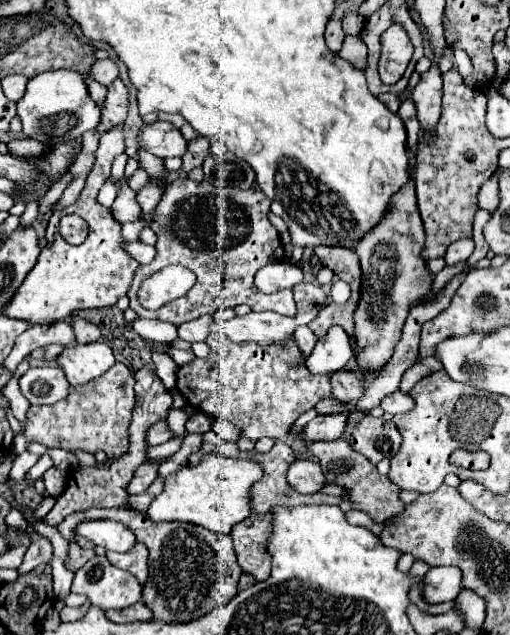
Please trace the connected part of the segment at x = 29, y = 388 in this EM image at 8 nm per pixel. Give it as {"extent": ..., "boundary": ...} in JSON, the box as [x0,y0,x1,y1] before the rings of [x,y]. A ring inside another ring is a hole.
{"extent":[20,366,68,404],"boundary":[[[56,366],[28,368],[20,380],[20,392],[30,404],[54,404],[68,396],[68,380]]]}

